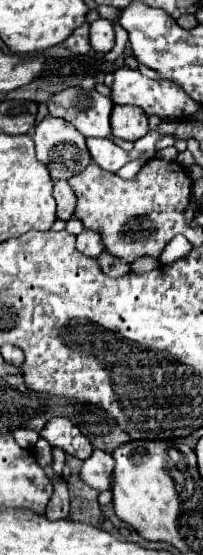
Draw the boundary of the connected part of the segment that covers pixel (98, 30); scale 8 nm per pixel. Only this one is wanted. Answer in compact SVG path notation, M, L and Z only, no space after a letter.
M99 17L91 23L91 47L99 53L109 53L115 43L115 33L111 21Z

